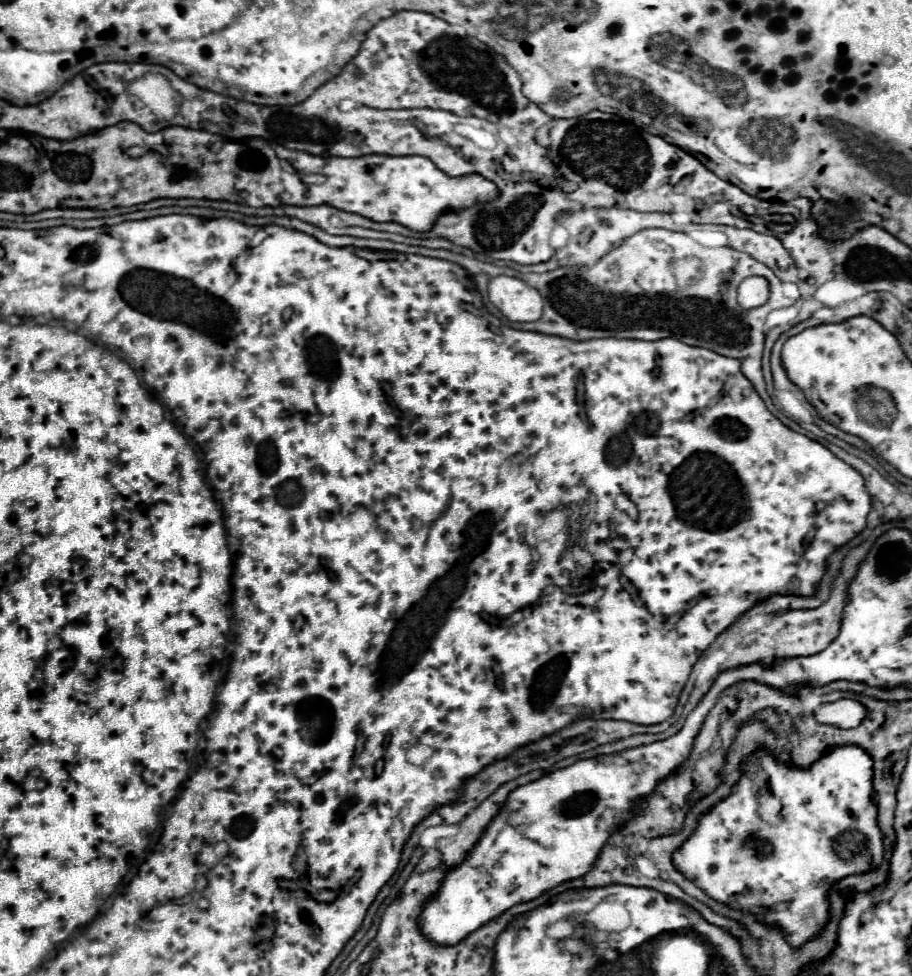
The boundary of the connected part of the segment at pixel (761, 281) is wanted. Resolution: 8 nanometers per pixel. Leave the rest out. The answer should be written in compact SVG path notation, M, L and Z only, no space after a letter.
M747 277L737 287L737 301L743 309L753 309L769 299L769 281L765 277Z

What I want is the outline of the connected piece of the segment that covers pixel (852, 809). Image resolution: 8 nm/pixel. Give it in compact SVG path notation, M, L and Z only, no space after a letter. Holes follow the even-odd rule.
M835 745L827 749L813 765L807 769L797 767L793 763L779 763L777 757L767 753L765 749L755 751L755 755L747 757L741 763L741 777L731 787L731 793L713 805L709 811L701 813L697 819L697 827L693 835L673 851L673 865L687 879L691 879L699 889L703 889L711 899L725 903L731 909L741 909L753 913L763 925L777 927L785 941L799 949L807 941L819 937L819 931L829 923L829 897L827 891L849 875L859 875L871 869L871 855L883 855L883 833L877 821L877 805L873 801L873 759L859 745ZM769 793L781 801L781 823L769 825L761 819L759 797ZM847 829L857 829L865 837L869 837L871 849L865 855L857 855L857 859L843 861L835 853L835 841L839 833ZM757 841L769 841L773 845L771 855L757 853Z

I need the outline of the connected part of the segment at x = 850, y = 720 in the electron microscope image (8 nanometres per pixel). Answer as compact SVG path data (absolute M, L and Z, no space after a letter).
M839 699L835 703L821 705L821 709L815 713L815 719L819 723L827 723L833 727L851 729L859 727L867 715L869 715L867 707L857 699Z

